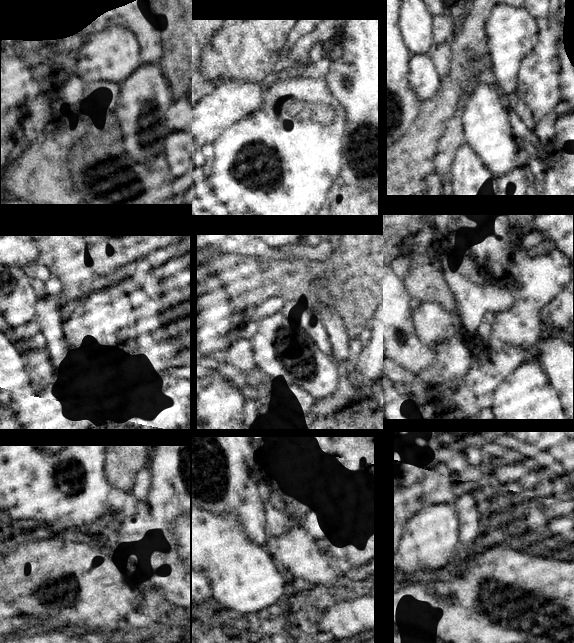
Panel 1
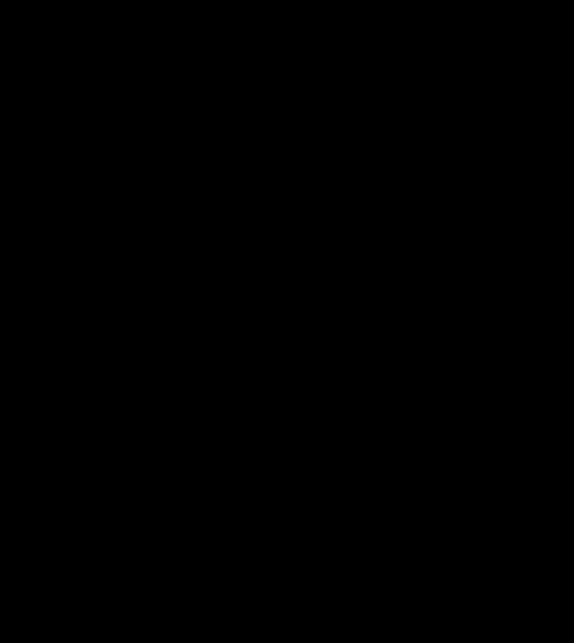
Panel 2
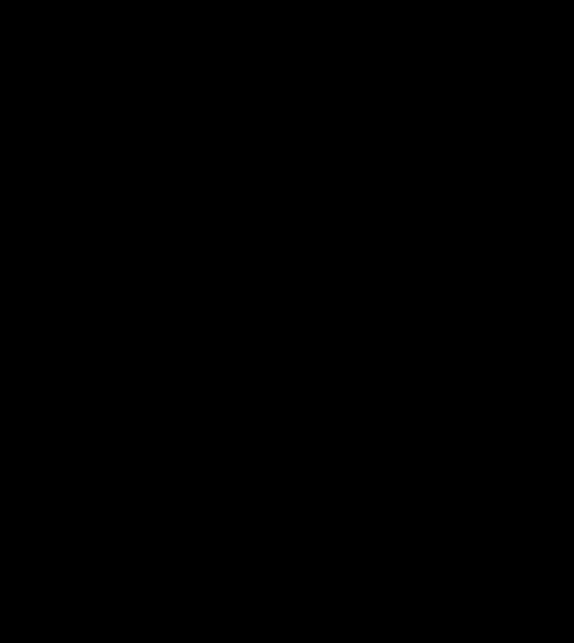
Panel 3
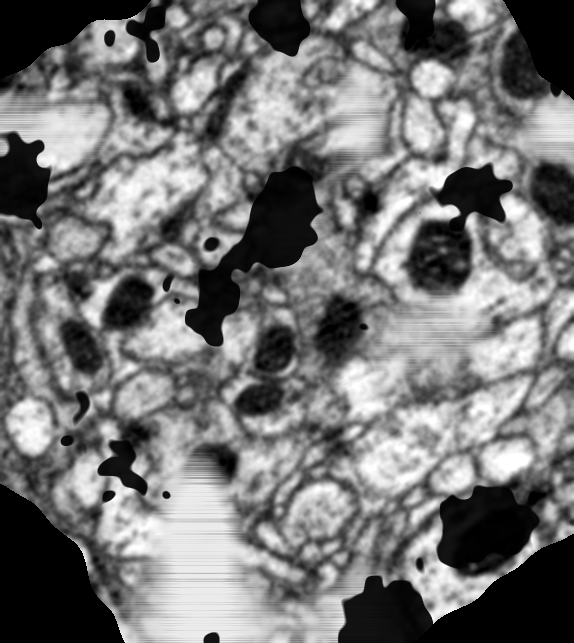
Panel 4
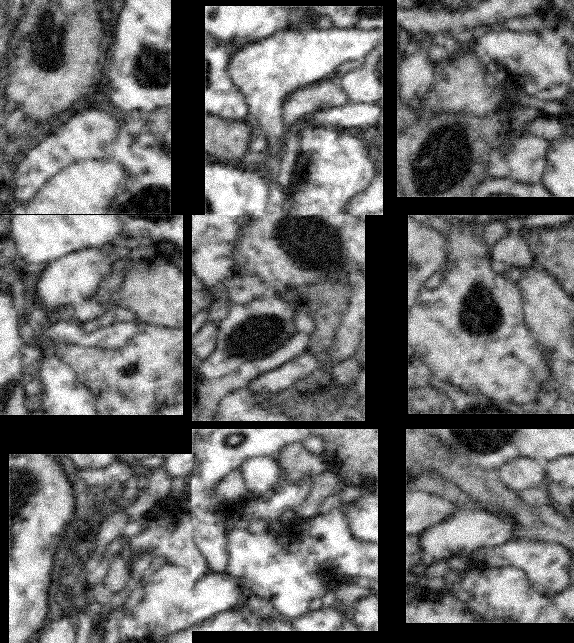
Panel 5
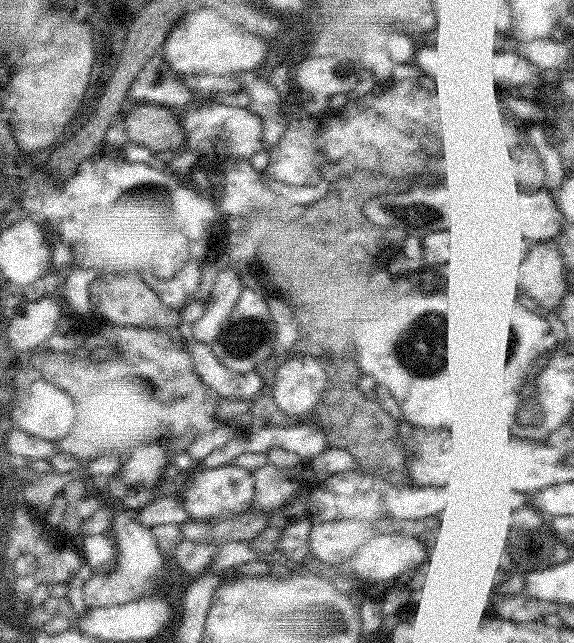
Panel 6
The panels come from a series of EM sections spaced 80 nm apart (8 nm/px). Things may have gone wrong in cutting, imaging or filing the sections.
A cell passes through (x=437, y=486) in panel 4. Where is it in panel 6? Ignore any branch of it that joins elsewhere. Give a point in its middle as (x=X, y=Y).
(x=334, y=543)

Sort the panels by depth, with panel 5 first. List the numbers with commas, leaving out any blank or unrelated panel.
5, 1, 6, 4

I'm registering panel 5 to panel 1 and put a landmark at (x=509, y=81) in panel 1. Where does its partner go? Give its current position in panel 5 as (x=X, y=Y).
(x=501, y=560)

